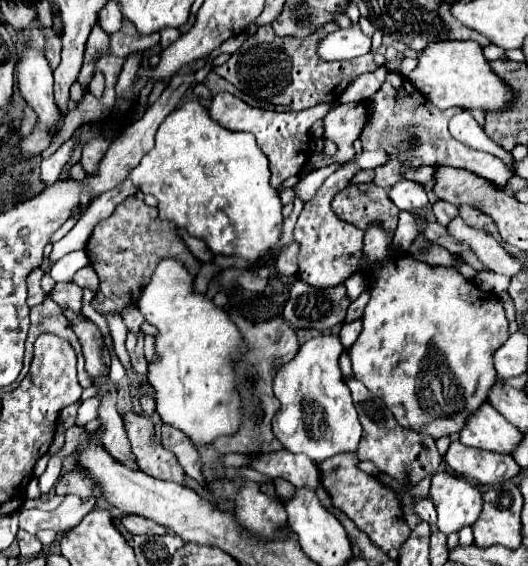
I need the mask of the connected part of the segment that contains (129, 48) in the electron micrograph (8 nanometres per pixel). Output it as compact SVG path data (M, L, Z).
M124 19L122 29L110 35L110 53L116 57L126 57L128 53L138 51L138 49L142 49L142 51L152 49L158 41L160 41L158 33L152 33L150 37L142 37L134 29L134 25L130 25L130 21Z

